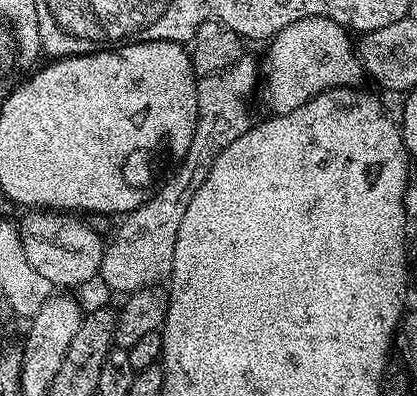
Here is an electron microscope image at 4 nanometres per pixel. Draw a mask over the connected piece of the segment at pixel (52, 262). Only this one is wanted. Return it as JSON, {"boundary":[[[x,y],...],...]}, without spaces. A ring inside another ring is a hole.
{"boundary":[[[28,211],[23,215],[25,216],[24,221],[21,220],[19,226],[22,235],[22,247],[26,247],[26,259],[30,259],[34,271],[41,273],[53,287],[68,291],[72,289],[70,288],[71,285],[73,287],[85,285],[99,274],[106,241],[84,222],[87,220],[63,211]]]}

